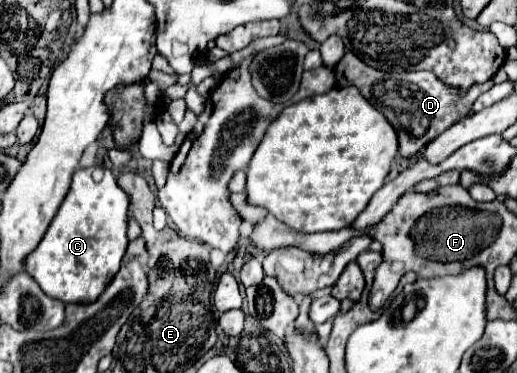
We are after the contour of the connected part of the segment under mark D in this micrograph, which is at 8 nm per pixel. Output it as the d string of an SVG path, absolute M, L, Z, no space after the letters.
M347 52L339 60L333 72L337 86L357 86L359 92L393 124L399 134L399 156L413 156L415 152L425 148L443 130L465 118L471 110L471 104L493 86L493 80L487 80L483 84L473 84L467 92L461 92L459 88L445 86L435 78L433 72L403 72L387 76L387 72L367 66L351 52Z

